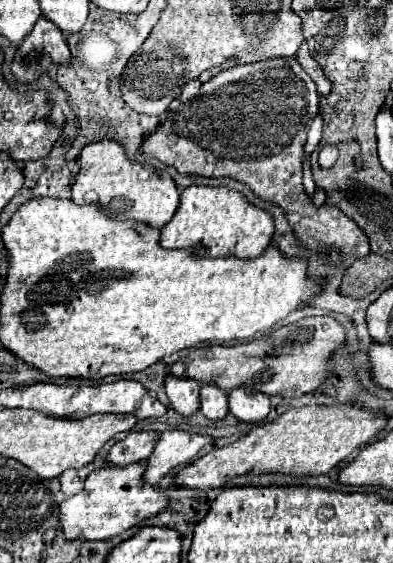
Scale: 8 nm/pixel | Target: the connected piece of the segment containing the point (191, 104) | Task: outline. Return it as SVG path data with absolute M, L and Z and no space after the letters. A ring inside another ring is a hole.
M275 58L263 60L255 64L241 64L229 70L221 70L209 82L205 82L195 98L185 104L179 104L169 118L165 118L153 134L149 134L143 144L141 152L157 158L159 162L175 168L179 174L189 176L205 176L205 178L233 178L245 186L249 186L261 200L281 206L283 214L291 218L291 226L295 236L301 236L303 246L319 254L329 254L333 246L353 260L365 258L369 254L369 238L353 220L349 220L341 210L335 206L321 206L315 208L313 200L307 198L303 184L301 184L301 154L303 144L309 132L309 124L319 112L319 94L315 82L303 72L295 58Z

